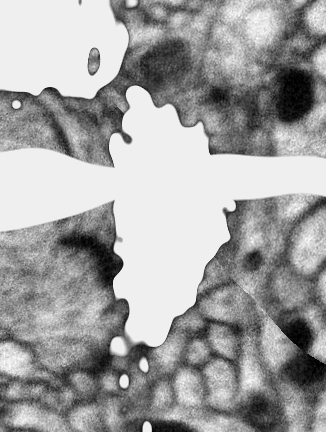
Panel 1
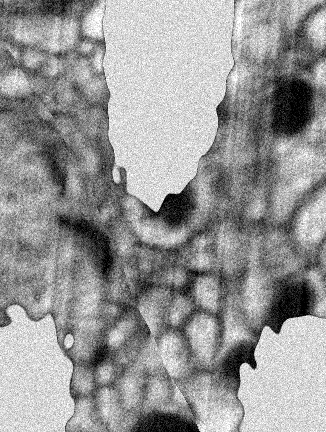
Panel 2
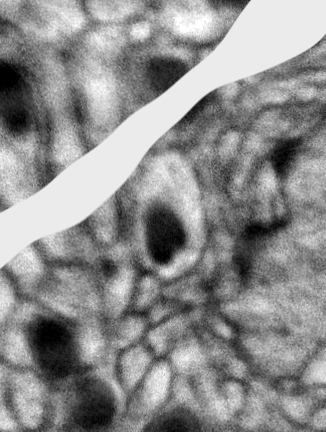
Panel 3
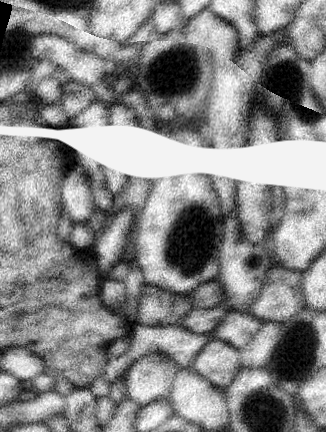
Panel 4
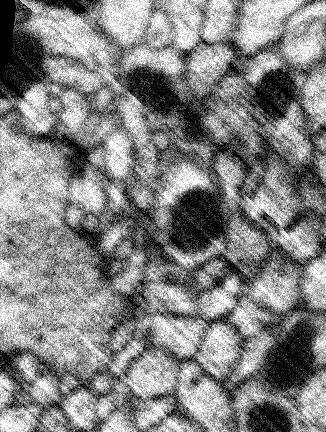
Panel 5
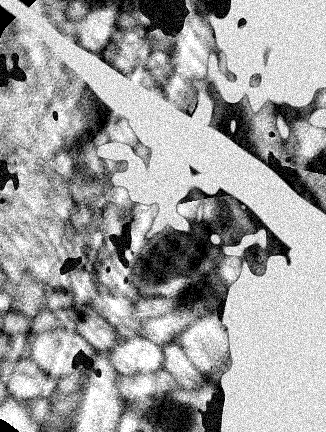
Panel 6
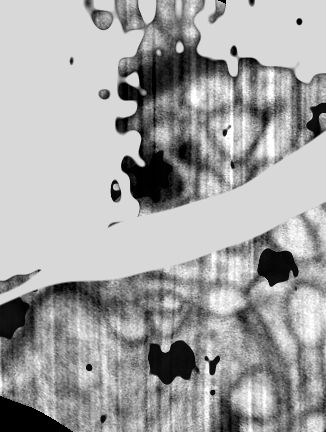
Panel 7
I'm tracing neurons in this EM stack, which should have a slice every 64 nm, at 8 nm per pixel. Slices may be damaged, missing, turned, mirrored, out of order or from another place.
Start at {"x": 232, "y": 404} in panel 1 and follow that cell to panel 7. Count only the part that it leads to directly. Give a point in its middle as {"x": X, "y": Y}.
{"x": 291, "y": 231}

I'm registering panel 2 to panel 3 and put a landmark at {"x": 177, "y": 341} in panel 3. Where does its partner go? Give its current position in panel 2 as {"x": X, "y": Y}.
{"x": 152, "y": 317}

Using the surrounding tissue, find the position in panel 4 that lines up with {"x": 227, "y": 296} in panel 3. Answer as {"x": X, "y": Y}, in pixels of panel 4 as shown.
{"x": 116, "y": 315}

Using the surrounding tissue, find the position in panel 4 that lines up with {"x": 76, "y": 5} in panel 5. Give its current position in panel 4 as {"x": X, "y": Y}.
{"x": 79, "y": 7}

